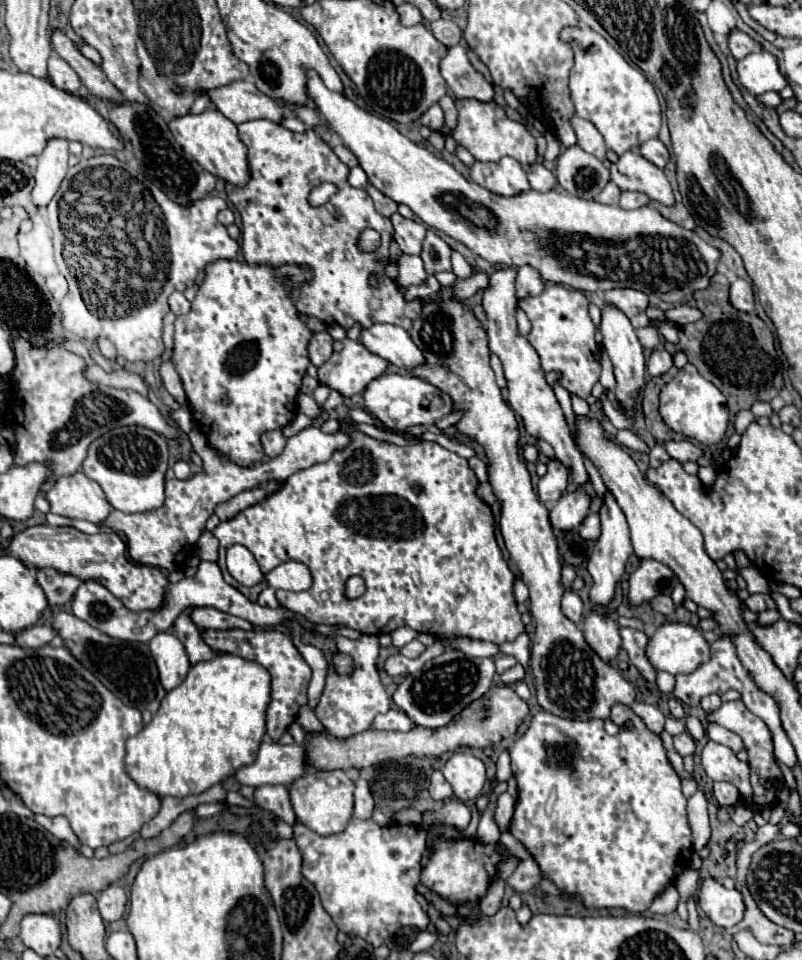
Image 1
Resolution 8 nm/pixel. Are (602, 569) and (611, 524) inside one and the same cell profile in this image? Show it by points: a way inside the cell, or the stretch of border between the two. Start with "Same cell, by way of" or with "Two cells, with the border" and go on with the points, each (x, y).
Same cell, by way of (606, 547)

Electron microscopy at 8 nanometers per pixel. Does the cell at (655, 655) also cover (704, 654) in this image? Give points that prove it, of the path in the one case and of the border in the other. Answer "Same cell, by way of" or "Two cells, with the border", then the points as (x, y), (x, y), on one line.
Same cell, by way of (673, 657), (699, 643), (705, 653)

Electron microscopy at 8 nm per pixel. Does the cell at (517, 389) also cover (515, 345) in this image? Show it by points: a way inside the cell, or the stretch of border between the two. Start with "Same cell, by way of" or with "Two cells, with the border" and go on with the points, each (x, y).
Same cell, by way of (518, 367)

